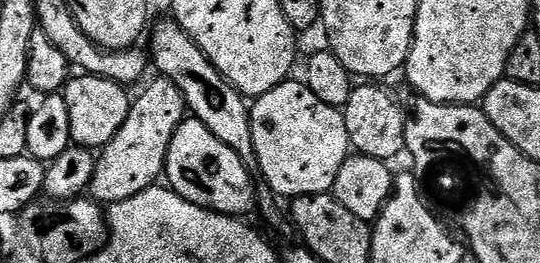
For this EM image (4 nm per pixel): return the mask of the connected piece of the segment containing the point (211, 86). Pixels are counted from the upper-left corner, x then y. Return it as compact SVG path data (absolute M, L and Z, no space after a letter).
M167 19L163 25L158 25L149 34L150 49L148 57L158 68L157 72L167 77L176 87L180 87L180 95L184 95L187 110L192 114L193 120L204 123L220 143L228 143L236 155L246 164L246 168L257 170L258 160L254 154L252 143L252 123L250 122L250 105L247 98L235 89L234 84L225 77L200 51L195 41L183 31L173 20Z

